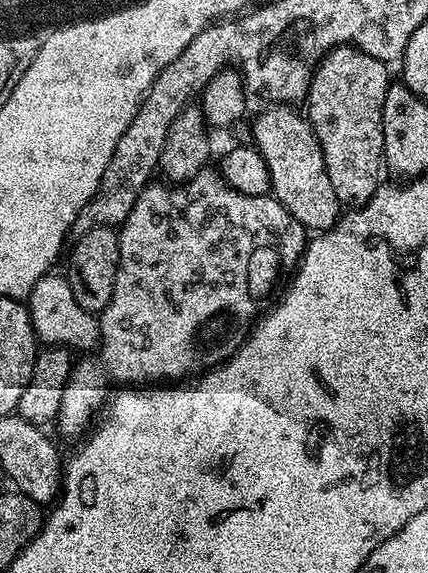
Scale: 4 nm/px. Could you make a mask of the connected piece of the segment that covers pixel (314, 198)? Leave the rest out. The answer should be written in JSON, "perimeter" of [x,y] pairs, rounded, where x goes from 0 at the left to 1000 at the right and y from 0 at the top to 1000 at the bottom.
{"perimeter":[[[631,182],[624,192],[593,213],[593,260],[617,272],[617,286],[626,286],[631,309],[631,339],[720,405],[773,401],[790,391],[804,372],[804,361],[790,351],[776,314],[766,314],[766,293],[757,293],[752,255],[734,234],[734,225],[703,197],[696,199],[685,183]]]}

